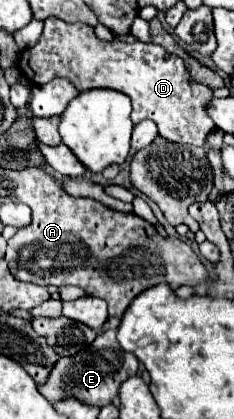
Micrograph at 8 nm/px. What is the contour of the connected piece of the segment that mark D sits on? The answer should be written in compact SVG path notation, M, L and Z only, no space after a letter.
M46 19L44 31L38 43L24 49L18 59L18 69L32 85L44 85L50 79L66 77L78 91L106 87L122 91L132 99L134 125L142 119L152 119L164 139L182 145L204 145L204 137L216 129L208 115L208 103L212 101L212 89L196 83L186 73L184 61L170 55L164 47L154 43L120 43L102 41L96 37L94 27L86 23L64 23L62 19Z

